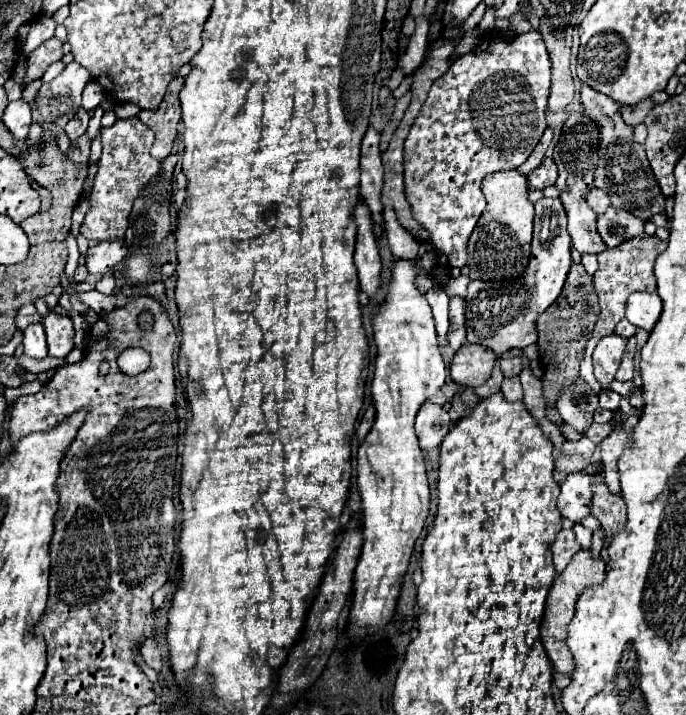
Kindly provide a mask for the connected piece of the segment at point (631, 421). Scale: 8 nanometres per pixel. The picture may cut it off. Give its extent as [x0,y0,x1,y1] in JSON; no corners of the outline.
[602,416,638,494]

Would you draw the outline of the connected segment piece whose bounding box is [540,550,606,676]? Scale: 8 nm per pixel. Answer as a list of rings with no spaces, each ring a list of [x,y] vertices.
[[[580,550],[572,558],[572,562],[566,566],[566,570],[556,576],[556,580],[550,588],[550,594],[548,594],[548,600],[546,600],[546,610],[544,610],[544,620],[540,624],[540,636],[542,636],[544,650],[546,650],[548,658],[552,660],[556,672],[560,672],[564,676],[574,674],[574,666],[576,666],[574,658],[572,658],[572,652],[568,650],[566,640],[564,640],[568,636],[568,622],[570,622],[572,614],[576,614],[576,600],[584,592],[584,588],[604,582],[604,574],[606,574],[606,564],[602,560],[594,560],[588,554],[588,550]]]

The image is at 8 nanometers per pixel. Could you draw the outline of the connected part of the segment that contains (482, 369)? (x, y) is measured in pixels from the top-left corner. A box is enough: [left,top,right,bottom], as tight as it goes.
[450,344,496,386]

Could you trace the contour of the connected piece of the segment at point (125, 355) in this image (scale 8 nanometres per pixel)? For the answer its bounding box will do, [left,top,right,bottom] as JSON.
[118,348,150,374]

